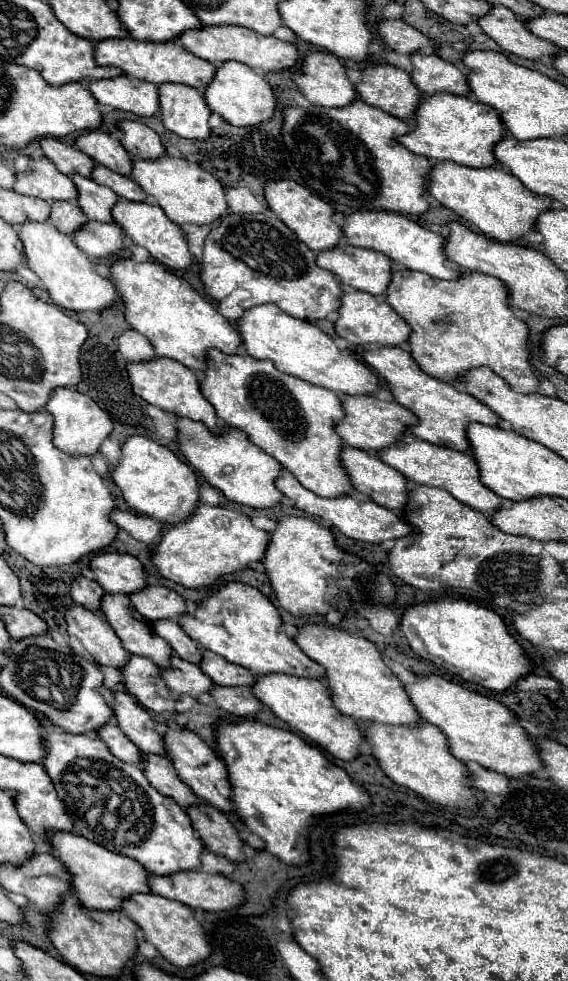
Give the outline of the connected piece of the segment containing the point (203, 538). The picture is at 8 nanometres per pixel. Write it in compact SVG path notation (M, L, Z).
M201 504L193 518L179 526L165 526L161 542L153 552L153 564L159 572L185 588L209 588L221 576L249 568L251 562L261 562L269 544L269 534L257 530L251 518L229 508Z

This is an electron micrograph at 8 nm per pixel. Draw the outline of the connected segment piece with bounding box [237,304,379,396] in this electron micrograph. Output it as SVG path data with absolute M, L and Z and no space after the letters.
M261 304L245 310L237 326L241 330L241 340L247 346L247 354L253 358L271 360L285 374L293 374L299 380L309 384L313 382L315 386L333 390L337 394L375 396L379 392L379 376L367 364L353 358L349 350L339 348L335 340L315 324L287 316L275 304Z

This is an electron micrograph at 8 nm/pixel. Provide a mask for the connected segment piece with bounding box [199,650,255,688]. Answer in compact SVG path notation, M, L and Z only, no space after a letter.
M205 650L199 668L217 684L217 686L247 686L255 684L255 676L251 670L227 662L223 656L215 656L213 652Z

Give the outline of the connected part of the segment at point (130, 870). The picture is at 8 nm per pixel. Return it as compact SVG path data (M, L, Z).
M53 832L51 848L67 866L67 870L73 874L73 888L75 888L73 892L87 908L115 912L121 910L125 898L129 898L131 894L151 894L149 888L151 874L141 864L137 864L137 860L131 860L129 856L109 852L107 848L91 840L69 832Z

